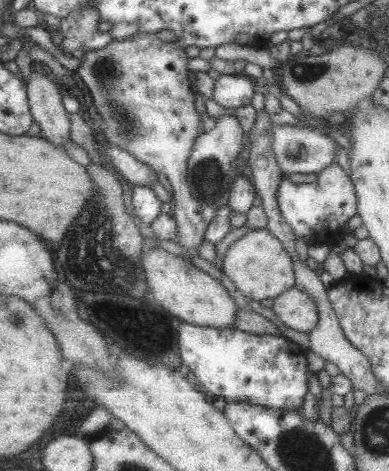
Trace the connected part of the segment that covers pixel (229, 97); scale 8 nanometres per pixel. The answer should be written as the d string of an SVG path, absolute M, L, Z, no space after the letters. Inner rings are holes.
M220 74L212 90L212 99L226 108L244 107L250 105L254 97L256 84L250 76L234 74Z

